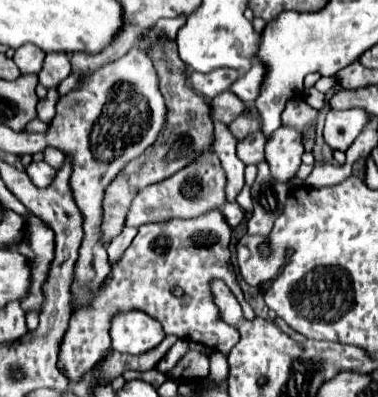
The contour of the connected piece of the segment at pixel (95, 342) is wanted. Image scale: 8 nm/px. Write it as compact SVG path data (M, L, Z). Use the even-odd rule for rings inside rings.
M209 211L195 219L169 219L141 225L137 237L127 247L123 257L111 265L111 273L107 275L107 281L103 281L103 285L95 291L93 301L89 305L79 305L71 315L59 353L59 371L71 381L81 381L83 373L87 373L103 357L103 353L111 349L111 317L119 311L129 309L145 311L147 315L157 319L163 329L173 329L173 335L177 335L179 339L197 341L213 351L229 355L229 351L239 343L239 333L219 319L209 281L215 277L225 279L231 293L241 303L245 319L255 319L251 305L243 299L243 291L231 265L229 241L231 227L225 223L221 211ZM173 287L183 289L181 299L171 293Z

